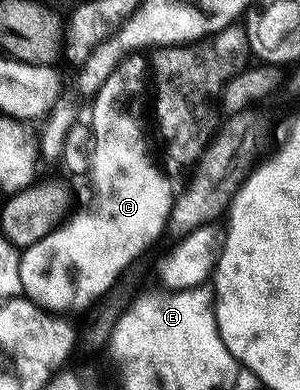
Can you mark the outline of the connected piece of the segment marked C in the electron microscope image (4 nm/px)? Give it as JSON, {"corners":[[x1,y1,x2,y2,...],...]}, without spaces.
{"corners":[[126,56,119,64,123,69,117,66,91,101,89,124,93,144,89,150,89,170,91,169,91,185,95,188,95,201,99,206,96,209,85,209,81,213,74,212,70,219,64,220,52,233,45,235,45,239,22,250,19,259,23,293,28,301,40,305,48,313,83,313,91,304,90,309,105,298,115,281,139,261,138,257,160,234,164,234,176,198,176,194,171,191,170,179,151,158,147,133,143,130,143,105,139,100,143,97,143,88,146,85,148,88,149,85,148,58,143,56,141,60,133,61,130,56]]}

